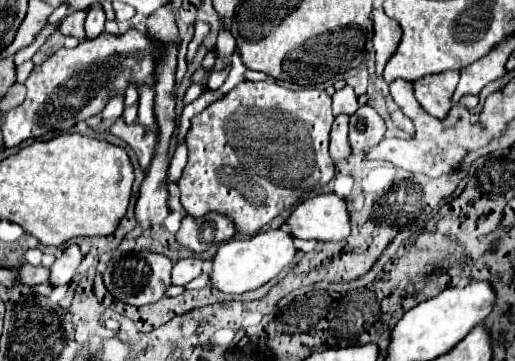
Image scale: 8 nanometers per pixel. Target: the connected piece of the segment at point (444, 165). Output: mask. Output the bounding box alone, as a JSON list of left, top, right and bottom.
[366,79,496,179]

